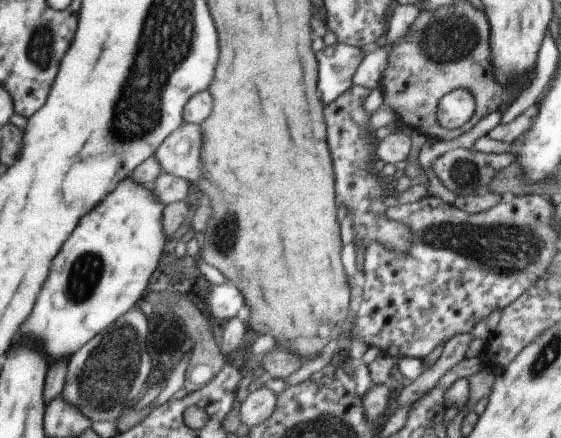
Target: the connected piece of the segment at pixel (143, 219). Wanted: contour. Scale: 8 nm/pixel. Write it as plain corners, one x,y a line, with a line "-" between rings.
133,177
123,179
119,187
95,209
83,223
79,223
79,231
71,235
67,247
63,247
63,255
55,259
55,271
51,271
51,279
47,279
47,287
43,287
43,295
39,295
39,307
35,307
35,315
31,315
31,323
23,327
21,335
33,335
41,339
51,355
51,365
63,359
69,359
85,347
91,339
103,333
107,327
117,323
119,317
129,313
137,301
143,299
145,291
151,287
151,275
157,271
165,245
165,209
155,189
149,189
135,181

